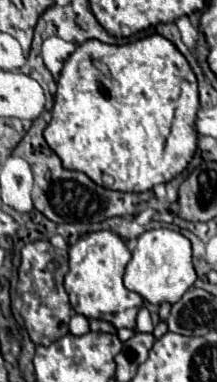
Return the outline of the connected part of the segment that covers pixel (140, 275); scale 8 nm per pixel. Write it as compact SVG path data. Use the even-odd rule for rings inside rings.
M152 229L144 231L138 237L138 245L132 253L130 263L126 265L124 285L138 293L152 305L160 303L176 303L196 281L196 271L192 265L192 249L190 241L172 229Z

